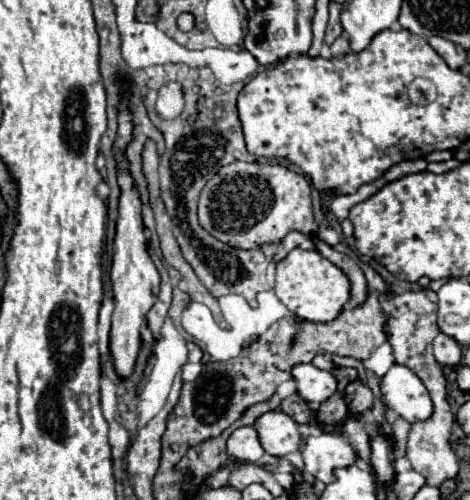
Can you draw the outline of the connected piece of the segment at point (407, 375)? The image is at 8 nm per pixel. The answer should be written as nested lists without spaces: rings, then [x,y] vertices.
[[[396,363],[390,367],[390,371],[380,379],[380,391],[384,403],[408,423],[432,415],[432,401],[424,383],[404,365]]]

